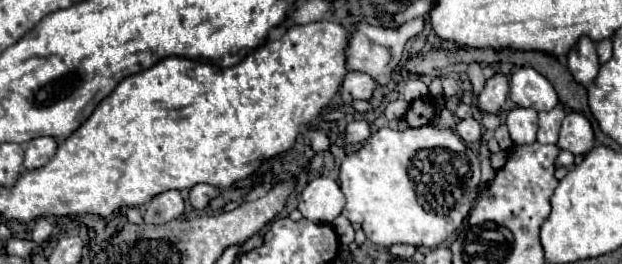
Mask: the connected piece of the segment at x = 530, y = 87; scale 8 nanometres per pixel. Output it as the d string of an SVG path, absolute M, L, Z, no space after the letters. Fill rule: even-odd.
M521 67L511 75L511 101L535 111L551 111L559 105L557 93L549 81L531 67Z

